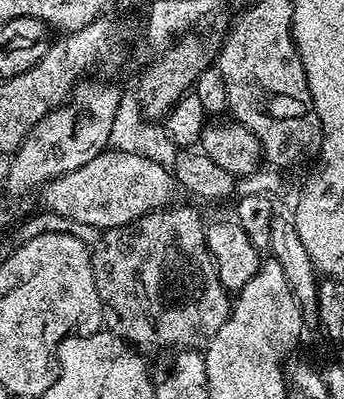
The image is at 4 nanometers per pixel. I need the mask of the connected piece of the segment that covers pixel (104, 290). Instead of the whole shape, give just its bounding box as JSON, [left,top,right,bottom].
[92,204,232,351]

